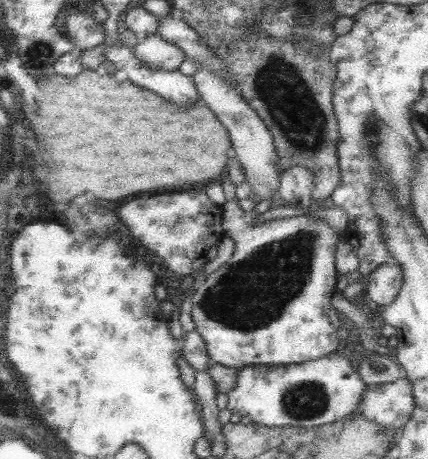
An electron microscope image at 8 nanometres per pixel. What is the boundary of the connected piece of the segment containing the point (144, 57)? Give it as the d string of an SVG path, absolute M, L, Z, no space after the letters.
M157 33L138 41L132 47L132 51L133 56L150 70L166 72L176 70L185 57L176 45L163 40Z

